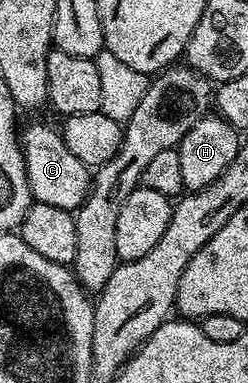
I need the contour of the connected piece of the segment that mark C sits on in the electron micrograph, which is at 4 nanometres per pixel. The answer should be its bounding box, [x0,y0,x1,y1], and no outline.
[20,121,93,210]

